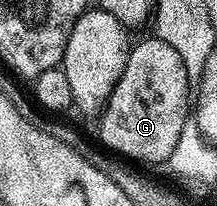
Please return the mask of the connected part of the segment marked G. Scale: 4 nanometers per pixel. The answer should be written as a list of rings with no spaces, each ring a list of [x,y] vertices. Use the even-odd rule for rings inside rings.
[[[150,35],[129,50],[127,67],[123,67],[123,75],[115,85],[115,91],[109,96],[109,102],[100,114],[101,141],[106,150],[133,161],[146,161],[149,165],[168,162],[169,156],[179,142],[184,123],[191,117],[191,82],[183,59],[171,44],[164,42],[156,35]]]

